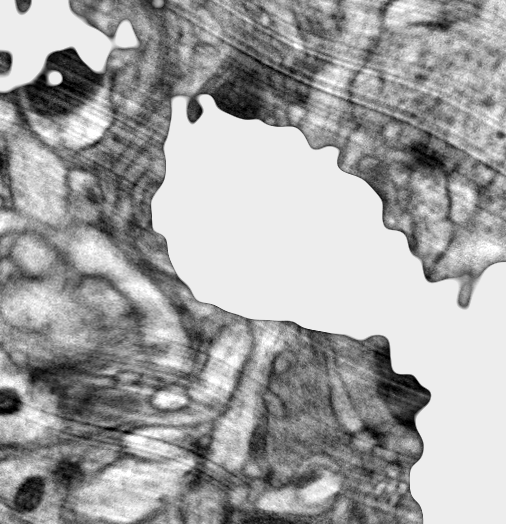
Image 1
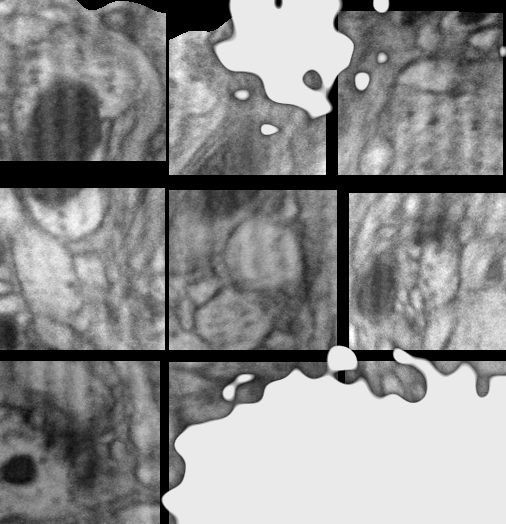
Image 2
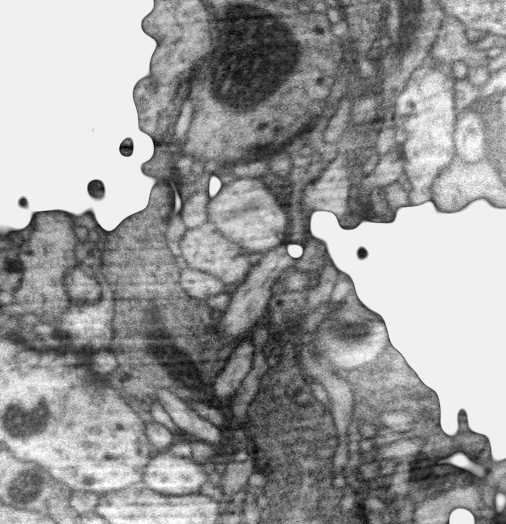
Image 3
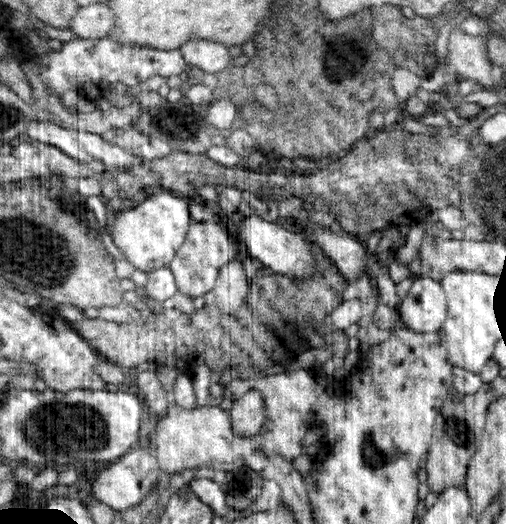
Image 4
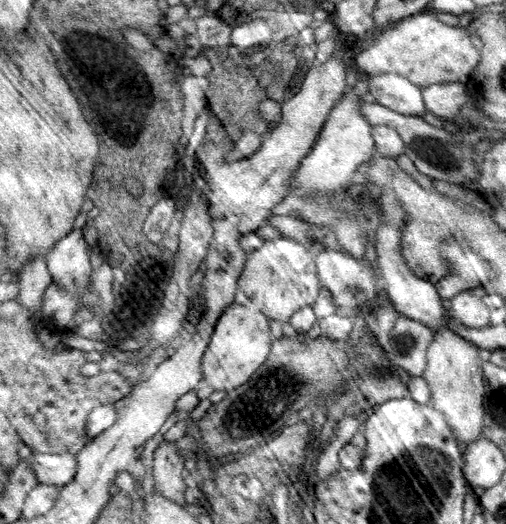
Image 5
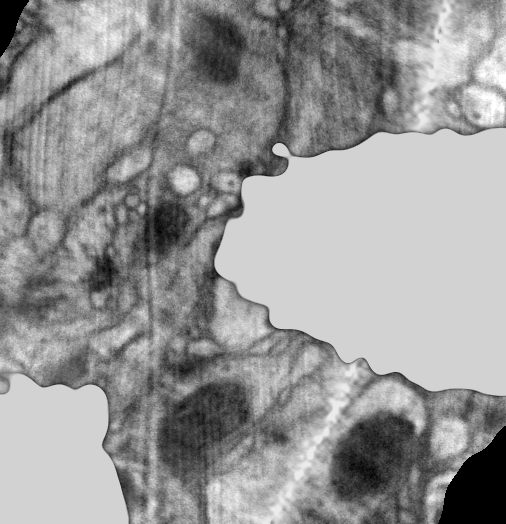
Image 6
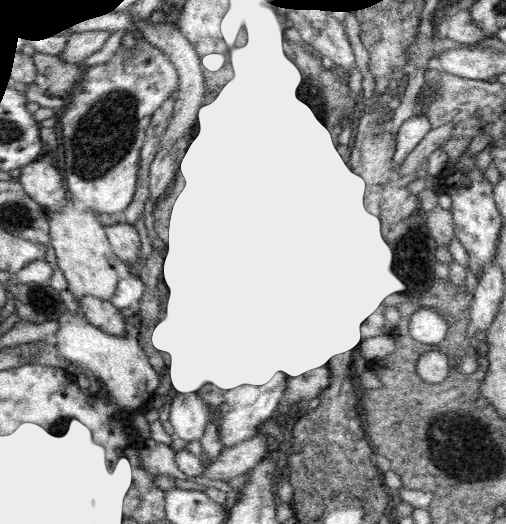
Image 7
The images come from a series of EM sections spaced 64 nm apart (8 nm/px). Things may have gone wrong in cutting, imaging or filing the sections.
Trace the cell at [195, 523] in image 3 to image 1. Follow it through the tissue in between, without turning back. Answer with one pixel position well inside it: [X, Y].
[127, 493]

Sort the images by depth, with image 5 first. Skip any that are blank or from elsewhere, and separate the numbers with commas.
5, 1, 2, 7, 6, 4, 3

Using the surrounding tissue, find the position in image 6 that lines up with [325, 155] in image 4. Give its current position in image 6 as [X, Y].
[280, 113]

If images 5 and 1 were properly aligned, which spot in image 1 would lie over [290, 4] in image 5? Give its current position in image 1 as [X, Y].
[282, 521]

